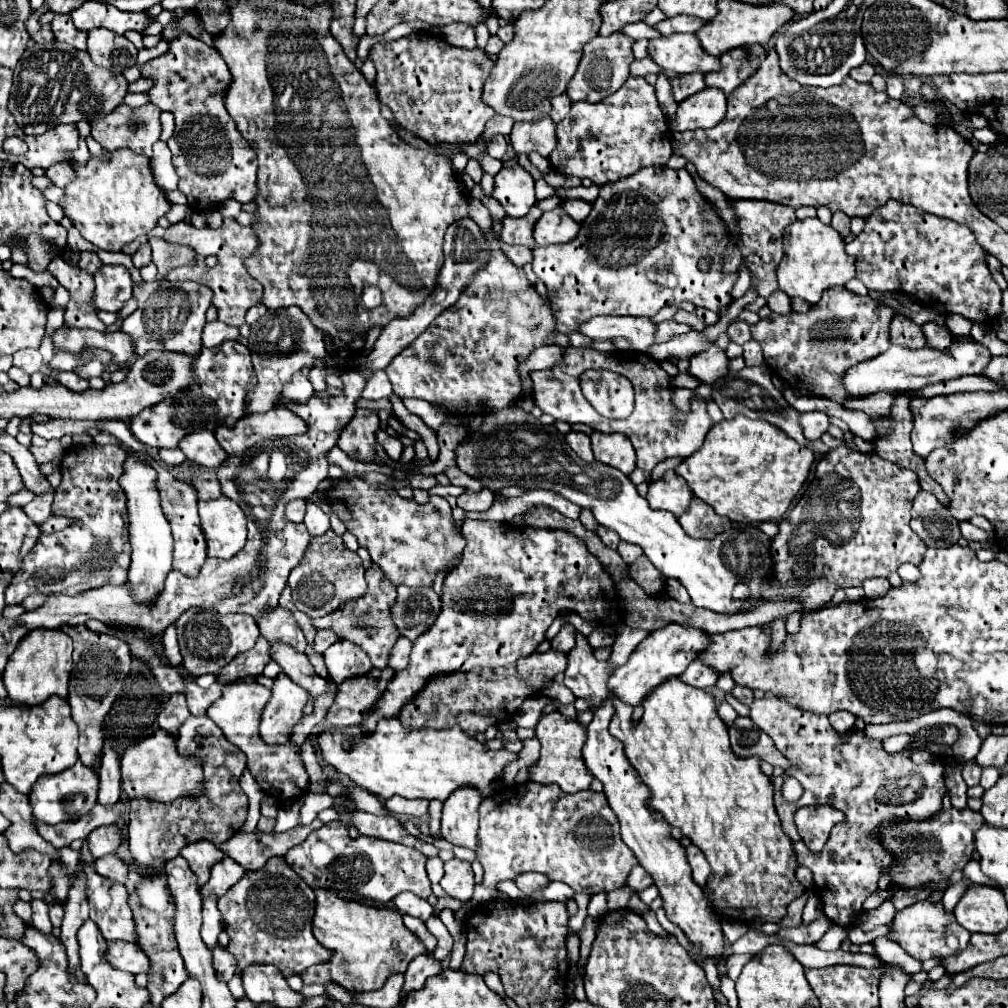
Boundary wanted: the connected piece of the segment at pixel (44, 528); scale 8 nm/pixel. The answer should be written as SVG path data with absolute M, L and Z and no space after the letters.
M51 515L46 521L39 524L39 528L42 532L49 534L63 530L67 526L70 526L70 524L72 524L72 520L70 520L70 518Z

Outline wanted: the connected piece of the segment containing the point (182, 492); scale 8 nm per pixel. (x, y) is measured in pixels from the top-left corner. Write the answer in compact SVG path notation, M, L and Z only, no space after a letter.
M136 452L142 460L150 462L156 472L158 472L158 490L160 490L160 500L162 500L162 512L168 518L170 526L172 526L172 536L174 536L174 568L180 570L186 576L198 576L200 566L206 562L208 556L208 546L206 546L206 538L202 534L202 526L200 526L200 516L198 516L198 494L192 486L178 482L166 468L158 466L150 456Z

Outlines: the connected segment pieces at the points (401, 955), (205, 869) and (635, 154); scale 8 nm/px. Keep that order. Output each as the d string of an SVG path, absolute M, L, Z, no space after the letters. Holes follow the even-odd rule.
M328 888L316 890L316 914L312 930L316 940L336 954L326 966L314 966L306 970L306 974L302 974L304 984L336 982L348 992L356 994L380 990L390 974L406 972L406 966L412 958L428 952L422 950L422 944L412 934L408 934L398 910L374 908L356 900L346 900ZM392 942L398 942L396 950L392 948Z
M202 840L194 846L186 846L186 850L182 850L182 856L188 860L192 872L198 876L198 884L204 886L210 878L210 868L214 866L214 862L224 858L224 852L212 842Z
M630 76L618 92L602 102L574 102L570 114L558 122L556 134L558 146L548 158L554 170L580 180L590 178L596 186L632 176L644 166L662 166L672 156L668 120L658 106L654 86L642 76Z

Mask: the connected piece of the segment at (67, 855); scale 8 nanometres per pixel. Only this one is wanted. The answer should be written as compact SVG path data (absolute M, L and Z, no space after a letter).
M62 848L60 850L60 860L64 862L66 870L70 870L70 876L74 876L74 866L78 864L78 852L74 852L70 848Z

